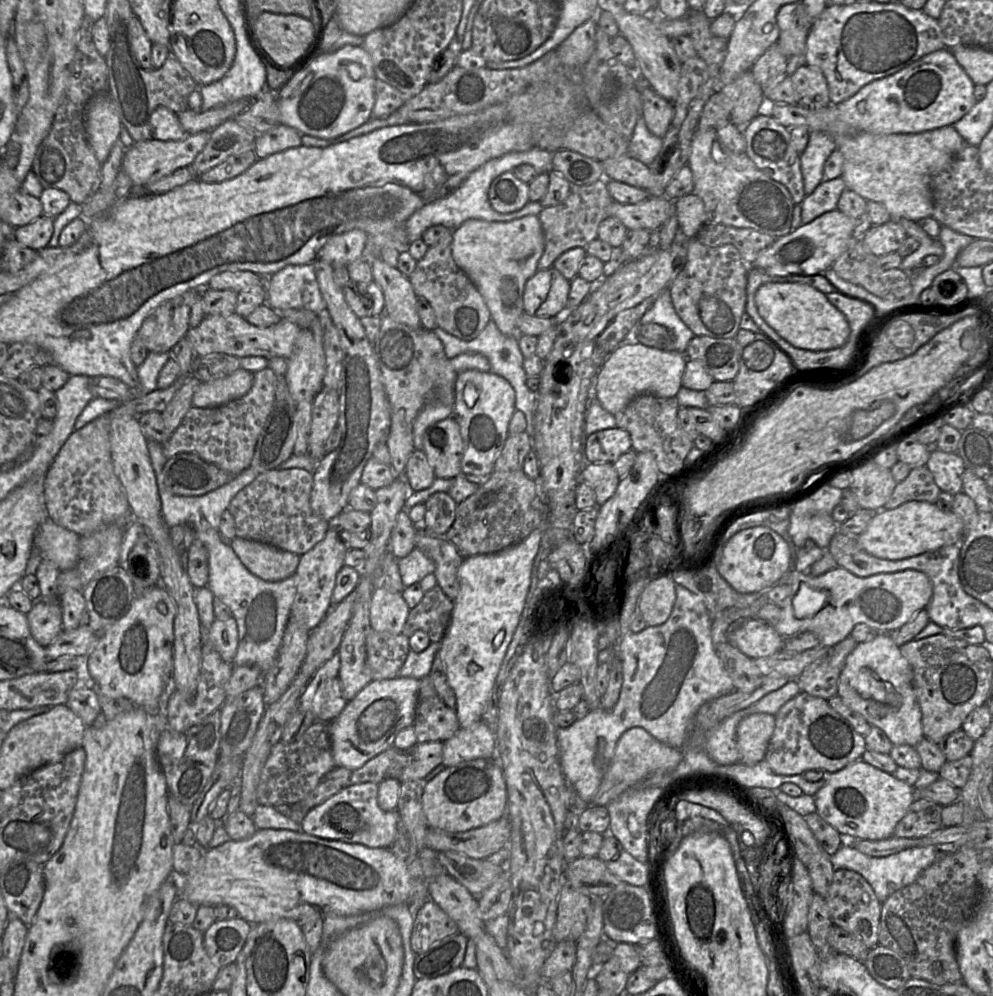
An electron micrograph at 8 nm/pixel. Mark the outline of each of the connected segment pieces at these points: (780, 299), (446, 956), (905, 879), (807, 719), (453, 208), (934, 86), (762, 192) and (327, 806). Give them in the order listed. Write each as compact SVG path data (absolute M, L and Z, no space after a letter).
M765 283L755 294L760 316L792 346L810 351L825 351L843 346L850 335L844 314L817 289L799 283Z
M461 933L443 939L429 950L416 955L413 972L416 979L436 978L462 966L468 938Z
M846 840L846 842L844 843L844 845L842 845L841 848L839 848L838 851L831 856L831 863L833 865L834 870L836 871L838 869L849 869L849 870L853 870L853 871L861 874L868 881L868 883L871 885L871 887L873 888L873 890L874 890L877 898L881 901L881 903L883 903L894 892L896 892L896 891L900 890L901 888L903 888L903 887L905 887L905 886L913 883L916 880L916 878L920 875L920 873L922 871L924 871L927 867L929 867L930 865L932 865L939 858L939 853L953 853L953 852L940 852L940 851L936 850L933 846L925 846L925 847L907 848L905 850L902 850L902 851L900 851L898 853L895 853L895 854L891 854L889 856L873 857L873 856L869 856L869 855L866 855L866 854L860 852L849 841L854 841L854 840Z
M803 691L781 707L775 721L765 761L779 775L803 774L812 769L831 774L861 759L866 750L865 737L835 711L828 700Z
M532 148L524 152L511 152L498 158L491 159L473 171L454 191L443 198L424 205L415 211L405 223L407 239L410 243L421 239L422 234L431 226L442 225L450 230L457 229L469 219L479 219L488 222L510 222L528 215L538 216L543 207L540 202L528 202L522 209L502 214L496 212L488 200L488 191L492 181L499 175L509 172L522 164L529 164L535 168L538 174L551 172L553 153L538 148Z
M944 48L922 57L891 76L872 81L836 107L840 119L858 132L875 135L916 134L952 126L959 121L977 103L973 95L974 87L975 84L952 52Z
M716 129L697 130L691 143L688 166L693 174L694 190L705 205L707 223L722 224L736 228L749 228L774 238L791 232L794 203L788 189L760 171L747 154L736 154L728 150L718 139Z
M363 783L346 787L322 804L307 811L301 830L309 835L327 840L361 844L369 848L391 848L396 840L397 810L383 811L377 802L378 785Z

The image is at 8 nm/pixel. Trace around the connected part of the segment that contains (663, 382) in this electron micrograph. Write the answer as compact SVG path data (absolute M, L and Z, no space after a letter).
M626 340L619 345L598 370L596 400L615 415L635 397L653 394L661 398L676 397L688 360L686 353L664 351L648 347L635 340Z

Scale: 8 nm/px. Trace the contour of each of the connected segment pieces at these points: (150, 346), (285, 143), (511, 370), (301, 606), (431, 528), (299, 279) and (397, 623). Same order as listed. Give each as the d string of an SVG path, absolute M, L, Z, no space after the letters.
M187 291L158 306L137 332L149 352L169 352L187 334L195 291Z
M279 124L257 135L254 151L260 159L288 148L301 146L301 135L296 129Z
M490 320L490 322L486 325L484 330L473 340L471 341L465 341L461 340L443 329L439 328L438 326L433 330L434 334L438 337L438 339L442 342L443 347L444 347L444 352L446 357L451 360L455 358L456 356L463 354L463 353L479 353L484 355L490 362L491 365L491 371L503 378L505 378L510 385L513 387L515 391L515 407L518 411L521 411L524 413L526 417L526 422L527 422L527 428L526 428L526 433L531 439L531 450L532 450L532 439L533 439L533 433L534 433L534 428L535 428L535 413L536 413L536 403L537 403L537 394L532 392L528 386L527 386L527 374L524 370L524 356L522 355L519 347L519 336L507 336L504 335L496 326L496 324Z
M329 527L325 537L300 556L296 570L297 592L291 605L289 620L295 620L310 632L318 626L332 607L332 593L336 576L344 566L347 551L339 533Z
M434 493L425 502L425 518L423 525L418 528L432 535L444 537L454 523L457 506L448 493Z
M314 263L288 265L266 278L266 304L276 311L305 309L326 315L326 303L320 292Z
M378 585L371 594L370 626L380 633L398 635L403 630L409 611L402 593L391 592Z

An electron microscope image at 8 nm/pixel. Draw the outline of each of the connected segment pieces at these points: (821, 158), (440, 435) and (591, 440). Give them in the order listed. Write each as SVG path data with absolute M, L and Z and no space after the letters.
M811 132L808 145L800 155L805 195L811 194L823 181L824 164L836 149L834 140L826 133Z
M453 416L426 429L422 451L436 478L453 479L462 474L464 443L459 424Z
M612 428L586 437L584 455L587 463L615 463L631 449L630 434L624 429Z

